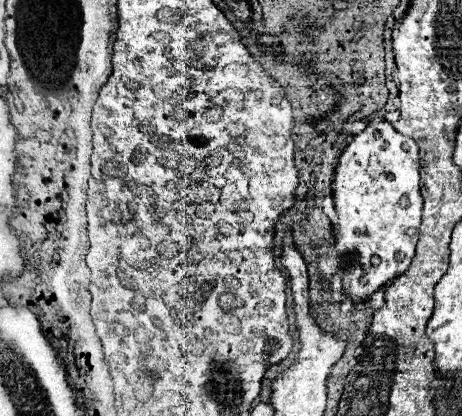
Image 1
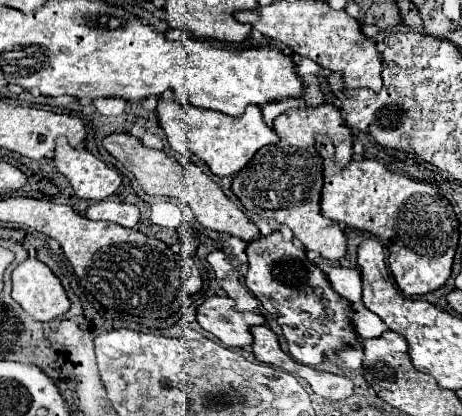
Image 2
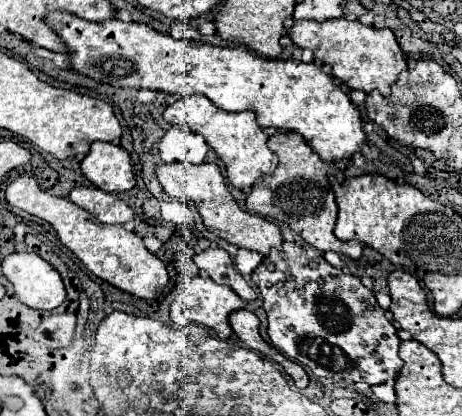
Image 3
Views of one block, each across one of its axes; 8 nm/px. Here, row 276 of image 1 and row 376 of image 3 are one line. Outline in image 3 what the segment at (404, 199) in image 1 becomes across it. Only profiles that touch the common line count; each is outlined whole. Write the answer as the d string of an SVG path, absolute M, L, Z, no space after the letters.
M284 242L282 250L272 250L264 256L260 266L252 272L252 282L260 288L264 300L262 308L268 314L268 336L278 352L324 378L332 378L338 372L350 372L354 382L364 380L370 386L396 380L402 368L402 360L398 356L400 338L396 336L392 322L386 318L386 312L378 306L374 292L368 290L360 278L330 266L314 248Z

